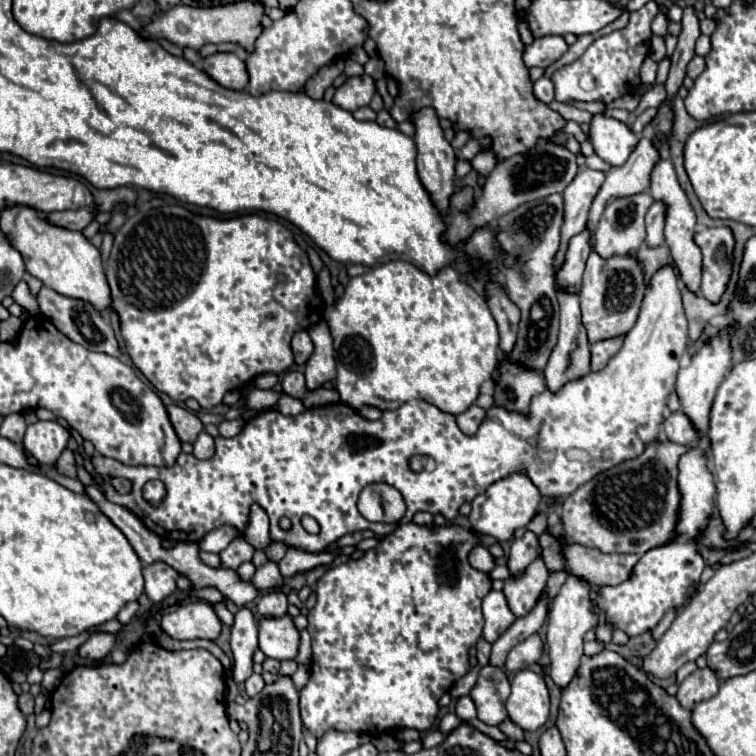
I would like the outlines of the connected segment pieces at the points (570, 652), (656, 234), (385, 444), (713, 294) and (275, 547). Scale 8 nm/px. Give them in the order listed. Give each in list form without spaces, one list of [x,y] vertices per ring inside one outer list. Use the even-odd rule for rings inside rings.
[[[569,575],[565,583],[561,585],[557,597],[553,599],[551,613],[549,613],[549,627],[547,627],[547,647],[549,647],[549,657],[551,657],[551,677],[559,687],[567,687],[569,681],[573,679],[579,659],[583,655],[583,635],[597,627],[599,615],[591,609],[591,599],[589,599],[589,583],[581,583],[577,575]]]
[[[655,201],[649,211],[647,211],[647,217],[645,217],[645,223],[647,223],[647,245],[649,247],[659,247],[663,245],[665,237],[663,237],[663,227],[665,227],[665,203],[661,201]]]
[[[661,267],[657,275],[647,285],[647,293],[639,311],[639,319],[635,327],[625,335],[625,343],[617,355],[609,359],[609,363],[597,371],[589,373],[577,381],[567,383],[559,393],[545,391],[541,395],[535,395],[531,401],[529,415],[519,413],[507,413],[505,409],[491,407],[487,411],[485,421],[481,423],[477,435],[467,437],[459,431],[455,417],[449,413],[439,411],[435,405],[425,403],[421,399],[413,399],[399,409],[383,411],[383,417],[377,421],[363,419],[353,407],[345,403],[333,403],[325,407],[305,409],[303,413],[295,417],[281,415],[275,409],[267,409],[245,423],[243,431],[237,437],[225,439],[217,437],[215,445],[217,451],[213,459],[201,461],[193,455],[181,453],[177,463],[173,467],[127,467],[115,459],[95,455],[93,465],[99,475],[105,479],[105,497],[111,503],[123,505],[129,511],[133,511],[137,517],[145,519],[147,529],[157,533],[163,539],[171,541],[193,541],[199,543],[209,531],[221,527],[221,525],[233,525],[241,533],[247,527],[247,511],[253,501],[257,501],[271,519],[271,537],[285,541],[289,547],[297,547],[309,553],[323,551],[329,543],[337,541],[339,537],[371,529],[377,537],[385,537],[393,533],[399,525],[409,523],[417,511],[429,511],[429,513],[441,513],[447,517],[447,521],[453,521],[459,513],[459,507],[463,503],[471,503],[479,493],[485,493],[485,489],[517,471],[523,471],[529,475],[529,479],[537,485],[541,495],[569,495],[579,485],[593,479],[597,473],[607,471],[609,467],[637,457],[643,453],[645,445],[657,439],[659,425],[663,423],[663,411],[667,405],[669,393],[675,389],[675,379],[679,371],[681,357],[687,349],[687,319],[683,313],[681,303],[681,289],[677,275],[673,267]],[[577,451],[585,451],[593,459],[577,459]],[[413,455],[427,455],[433,457],[437,467],[433,473],[421,471],[413,473],[409,469],[409,459]],[[109,477],[125,477],[133,483],[131,491],[127,495],[119,495],[107,481]],[[149,479],[161,479],[167,487],[167,497],[159,507],[151,507],[141,497],[141,489]],[[383,481],[397,491],[401,491],[407,513],[401,519],[401,523],[371,523],[357,511],[357,497],[363,491],[365,485]],[[311,515],[321,525],[319,535],[311,535],[301,527],[301,517]],[[289,517],[291,529],[285,531],[279,527],[279,519]]]
[[[711,227],[695,235],[695,243],[703,251],[701,293],[711,303],[719,303],[733,273],[735,237],[729,227]]]
[[[271,541],[269,545],[267,545],[267,549],[265,549],[265,555],[269,557],[269,561],[281,561],[283,559],[283,555],[285,555],[285,551],[287,551],[289,547],[285,547],[285,543],[277,543],[277,541]]]

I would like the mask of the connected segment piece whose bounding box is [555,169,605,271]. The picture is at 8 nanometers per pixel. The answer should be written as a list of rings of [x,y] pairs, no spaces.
[[[581,169],[575,175],[575,179],[567,185],[567,189],[563,191],[565,223],[563,223],[563,229],[561,229],[561,249],[559,249],[557,257],[555,257],[555,271],[563,263],[567,241],[585,227],[585,221],[587,221],[587,215],[589,215],[589,207],[591,207],[595,195],[597,195],[597,191],[601,189],[603,181],[605,181],[605,173],[603,171]]]

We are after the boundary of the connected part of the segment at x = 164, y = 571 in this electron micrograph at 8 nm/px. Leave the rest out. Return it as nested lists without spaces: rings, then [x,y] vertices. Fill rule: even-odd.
[[[151,563],[143,567],[143,579],[145,579],[145,593],[153,603],[163,601],[167,595],[175,591],[175,581],[177,581],[177,571],[169,567],[167,563]]]

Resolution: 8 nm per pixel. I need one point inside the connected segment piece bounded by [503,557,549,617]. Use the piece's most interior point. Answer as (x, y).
(522, 592)

